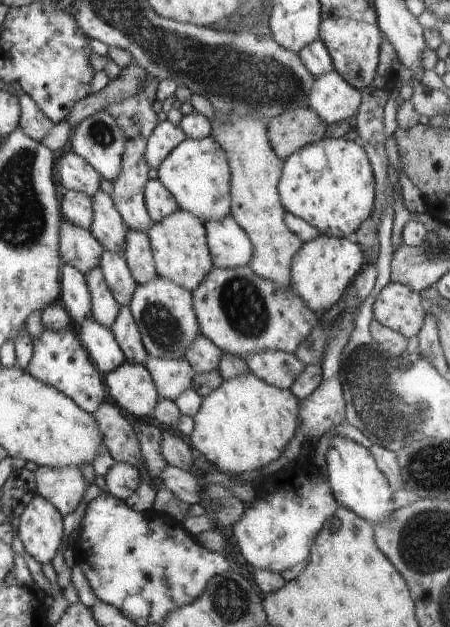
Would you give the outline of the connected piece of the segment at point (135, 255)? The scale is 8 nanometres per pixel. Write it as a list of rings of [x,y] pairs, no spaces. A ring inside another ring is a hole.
[[[142,231],[126,232],[126,247],[123,253],[124,261],[132,273],[137,285],[146,285],[157,276],[150,240]]]

